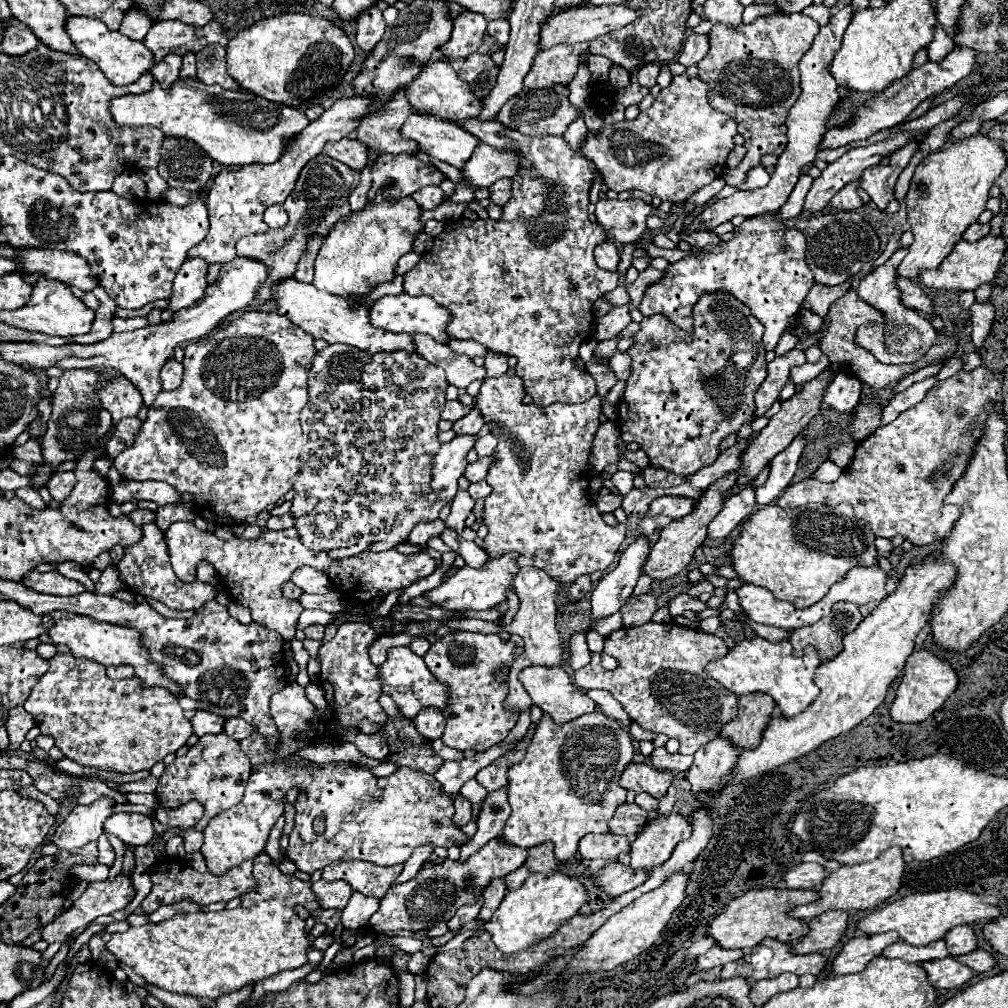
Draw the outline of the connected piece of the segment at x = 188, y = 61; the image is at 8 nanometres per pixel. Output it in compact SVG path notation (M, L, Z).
M186 54L180 70L180 78L194 78L194 76L196 76L196 58L194 54Z

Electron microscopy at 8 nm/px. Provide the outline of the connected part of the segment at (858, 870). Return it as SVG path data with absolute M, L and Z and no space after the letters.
M896 846L884 850L872 862L864 862L864 864L858 864L858 866L840 866L818 888L820 900L816 900L812 904L798 906L790 914L794 918L800 918L800 920L808 922L808 920L812 920L812 918L816 918L816 916L820 916L822 912L828 912L828 910L868 910L868 908L876 908L884 900L892 898L898 892L898 888L902 884L904 868L906 868L904 854Z

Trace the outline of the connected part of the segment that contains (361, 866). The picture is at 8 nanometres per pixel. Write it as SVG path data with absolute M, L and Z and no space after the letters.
M350 860L350 862L334 862L326 866L322 870L322 878L326 882L344 880L364 896L382 898L400 872L402 872L402 864L376 866L362 860Z

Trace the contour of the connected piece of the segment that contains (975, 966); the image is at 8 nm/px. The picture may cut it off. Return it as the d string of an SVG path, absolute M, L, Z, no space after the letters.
M978 948L978 950L970 952L970 954L964 954L958 960L962 960L962 964L970 966L978 974L984 974L984 972L988 972L988 970L992 970L996 966L996 958L990 952L982 950L982 948Z

